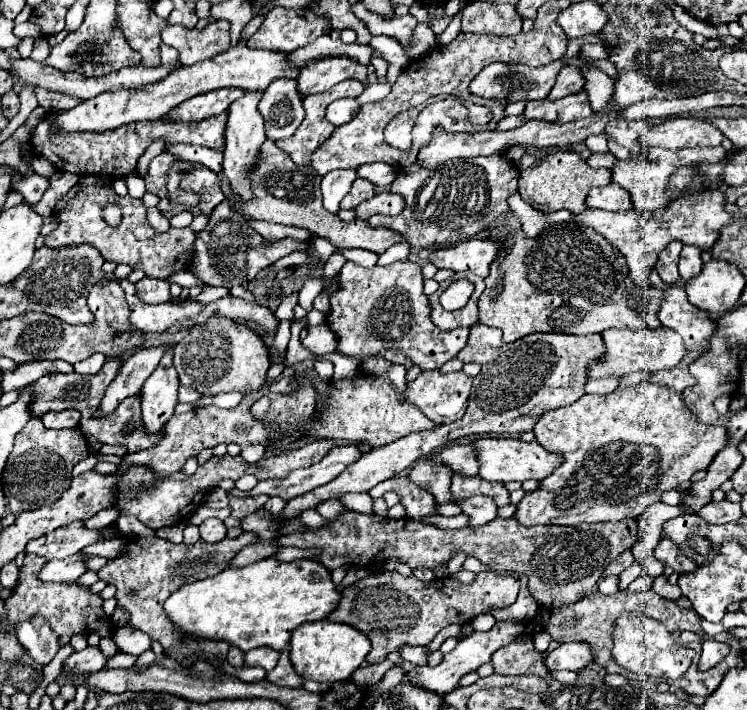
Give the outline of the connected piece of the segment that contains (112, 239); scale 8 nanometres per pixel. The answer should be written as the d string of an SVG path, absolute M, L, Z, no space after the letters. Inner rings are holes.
M78 183L56 203L54 213L60 225L46 237L46 247L52 249L86 243L98 249L106 261L130 265L132 269L140 269L154 279L168 279L170 273L188 269L192 265L192 257L196 255L196 231L190 227L170 227L164 233L152 229L146 221L146 207L142 199L132 199L130 195L120 197L110 187L84 187ZM108 203L116 203L122 209L122 221L118 227L110 227L102 217L102 211Z

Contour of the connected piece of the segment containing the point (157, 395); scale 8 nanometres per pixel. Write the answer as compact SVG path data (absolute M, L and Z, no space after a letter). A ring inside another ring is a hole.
M166 353L156 371L146 379L140 391L142 421L148 433L156 433L172 417L178 403L178 373L172 363L172 353Z

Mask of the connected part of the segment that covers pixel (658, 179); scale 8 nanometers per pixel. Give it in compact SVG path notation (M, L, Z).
M644 145L644 147L648 149L648 159L640 159L640 161L620 161L620 159L616 159L616 163L612 167L612 181L618 183L620 187L624 187L632 195L632 205L638 211L654 211L654 209L666 207L674 199L674 197L666 197L664 189L666 189L668 177L680 165L692 165L692 163L698 163L698 161L714 163L714 161L720 161L726 155L724 147L710 147L710 151L708 149L696 149L696 155L684 155L686 149L670 151L670 149L662 149L662 147L650 147L650 145Z

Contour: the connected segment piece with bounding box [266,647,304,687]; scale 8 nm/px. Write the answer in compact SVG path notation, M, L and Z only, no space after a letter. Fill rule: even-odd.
M284 647L278 665L268 673L266 679L270 683L280 685L280 687L302 687L304 685L304 679L294 671L294 667L292 667L292 663L288 659L288 647Z

